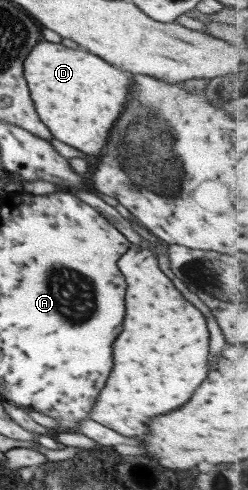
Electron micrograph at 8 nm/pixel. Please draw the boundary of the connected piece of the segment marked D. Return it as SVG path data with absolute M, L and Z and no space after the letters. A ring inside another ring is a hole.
M38 41L34 49L30 49L22 69L24 69L24 79L28 83L34 109L40 121L48 128L51 137L88 155L102 153L104 137L108 135L112 123L120 115L120 109L126 103L126 95L129 96L128 87L131 86L132 77L120 73L118 68L114 68L103 59L84 53L84 49L82 51L66 49L60 43L48 43L48 41Z

